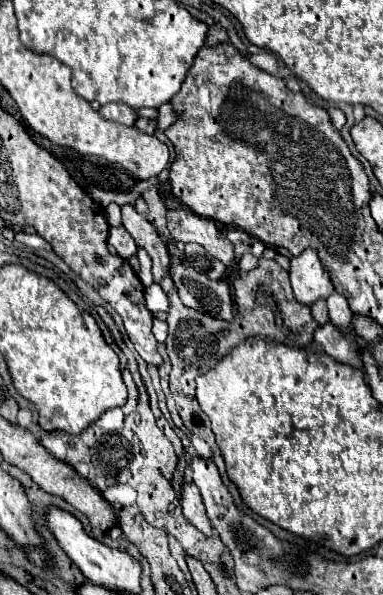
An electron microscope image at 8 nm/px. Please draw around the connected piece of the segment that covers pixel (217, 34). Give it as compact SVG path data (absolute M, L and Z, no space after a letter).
M211 25L209 27L209 31L207 31L207 45L219 45L219 43L223 43L223 41L227 41L227 33L225 33L225 29L221 27L221 25Z

